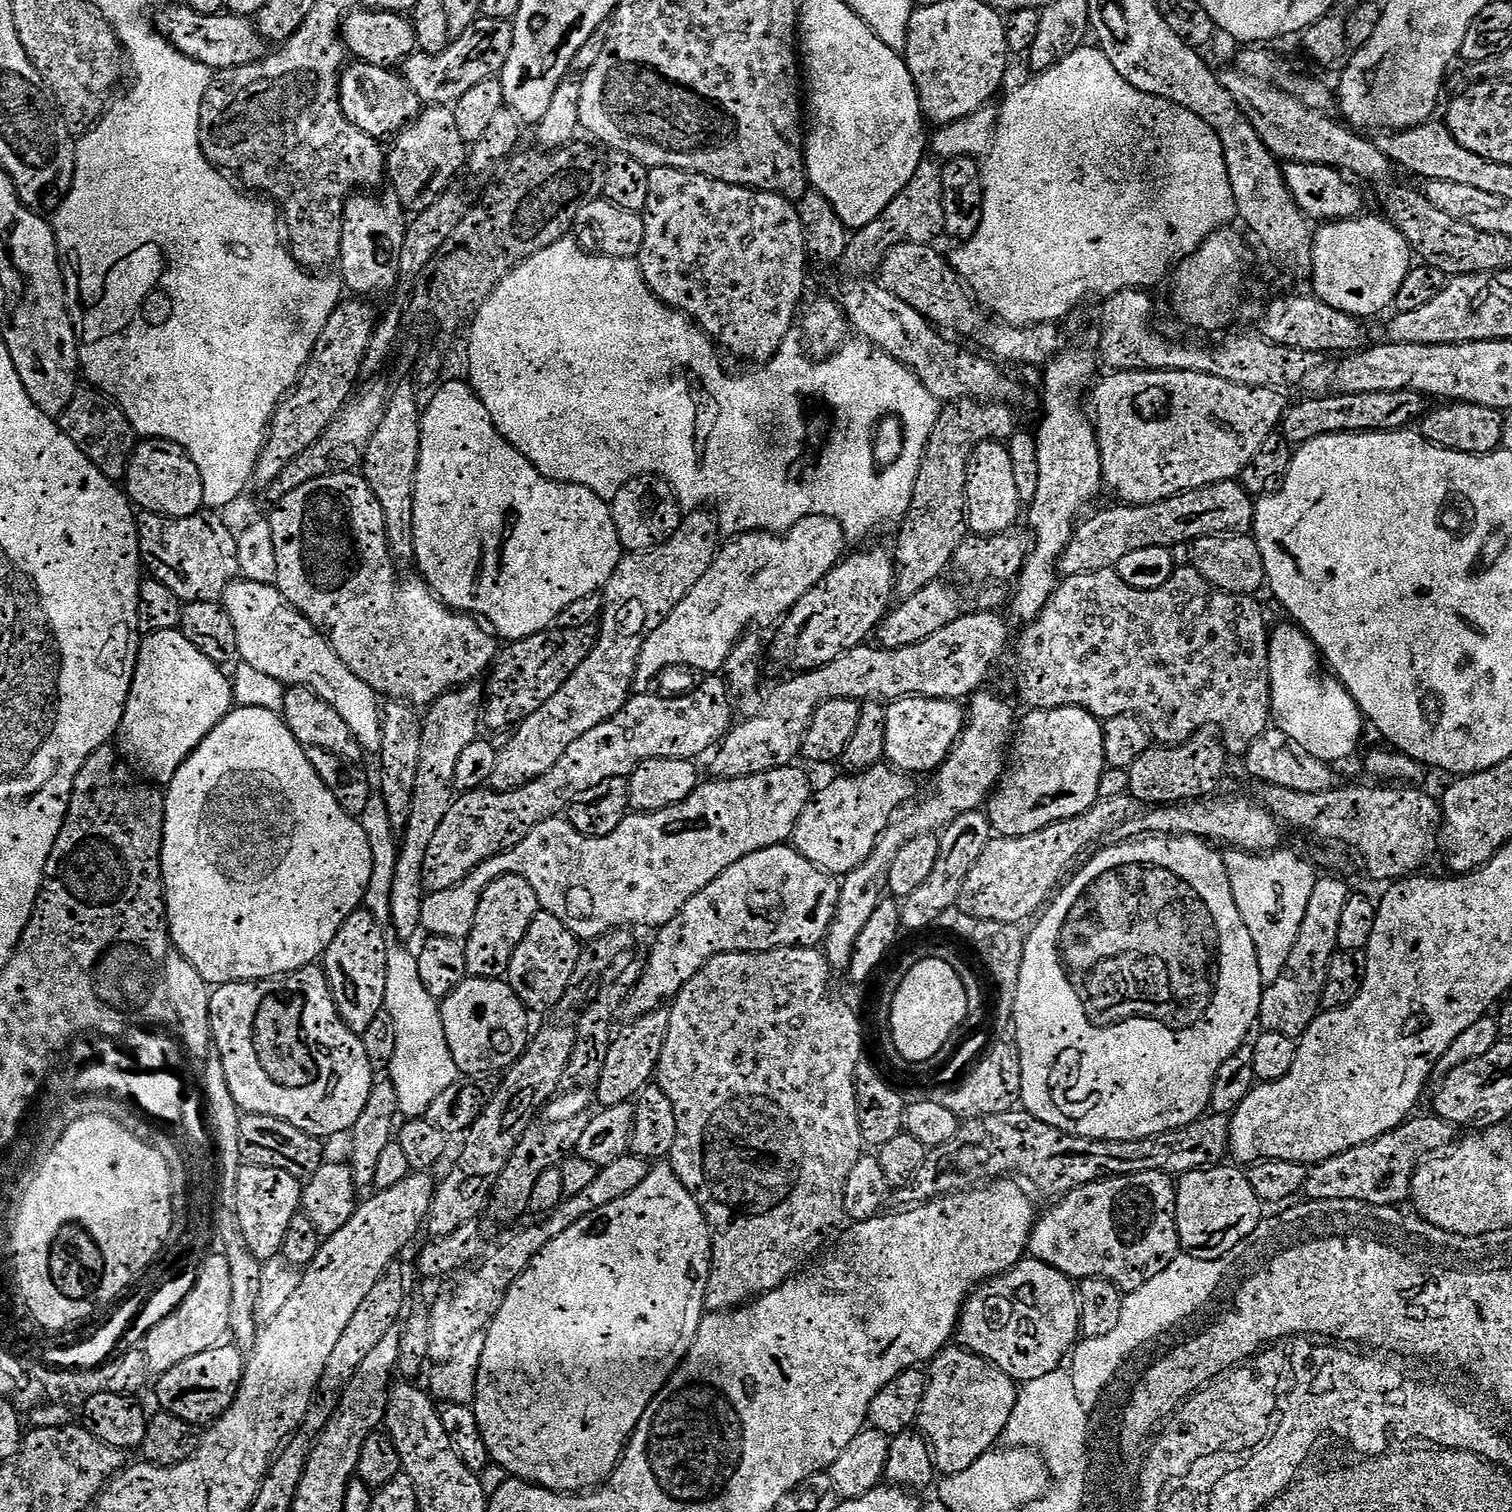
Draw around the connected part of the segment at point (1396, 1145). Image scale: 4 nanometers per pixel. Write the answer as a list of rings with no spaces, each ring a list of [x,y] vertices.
[[[1435,1114],[1420,1115],[1413,1115],[1373,1144],[1363,1144],[1354,1150],[1346,1150],[1315,1165],[1304,1183],[1303,1195],[1309,1201],[1357,1200],[1380,1207],[1403,1205],[1403,1200],[1405,1202],[1409,1199],[1412,1178],[1422,1161],[1454,1140],[1453,1125],[1445,1124]]]

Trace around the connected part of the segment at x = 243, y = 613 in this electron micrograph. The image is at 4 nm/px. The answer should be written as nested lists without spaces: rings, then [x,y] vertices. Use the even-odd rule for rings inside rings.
[[[237,578],[224,588],[222,597],[222,607],[230,614],[230,622],[234,622],[234,630],[238,638],[236,651],[239,659],[248,663],[258,670],[260,674],[268,674],[271,678],[277,679],[285,686],[303,686],[311,692],[316,692],[334,710],[338,710],[338,715],[342,717],[342,722],[350,730],[352,738],[360,744],[365,753],[376,754],[380,751],[382,742],[382,700],[377,692],[358,674],[354,674],[338,658],[338,654],[333,650],[332,645],[328,642],[328,637],[323,631],[307,620],[307,618],[285,598],[275,584],[263,584],[262,582],[250,582],[243,578]]]

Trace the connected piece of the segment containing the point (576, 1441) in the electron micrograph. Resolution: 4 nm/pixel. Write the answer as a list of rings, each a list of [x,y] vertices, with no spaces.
[[[668,1162],[657,1163],[646,1174],[642,1186],[630,1190],[626,1198],[618,1198],[618,1202],[610,1202],[610,1206],[594,1210],[594,1214],[574,1222],[566,1234],[558,1234],[558,1238],[551,1240],[512,1283],[498,1314],[484,1332],[474,1411],[491,1463],[505,1468],[509,1477],[537,1484],[551,1492],[580,1494],[603,1484],[620,1463],[632,1431],[638,1426],[642,1414],[646,1414],[646,1406],[650,1406],[650,1402],[662,1391],[695,1342],[698,1326],[706,1315],[704,1299],[711,1269],[712,1231],[708,1229],[708,1219]]]

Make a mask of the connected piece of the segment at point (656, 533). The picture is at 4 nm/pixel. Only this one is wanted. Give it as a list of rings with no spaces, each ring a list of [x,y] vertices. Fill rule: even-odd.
[[[639,476],[626,482],[626,486],[622,486],[610,501],[610,507],[620,546],[625,553],[645,552],[662,546],[680,528],[682,509],[676,491],[660,476]]]

